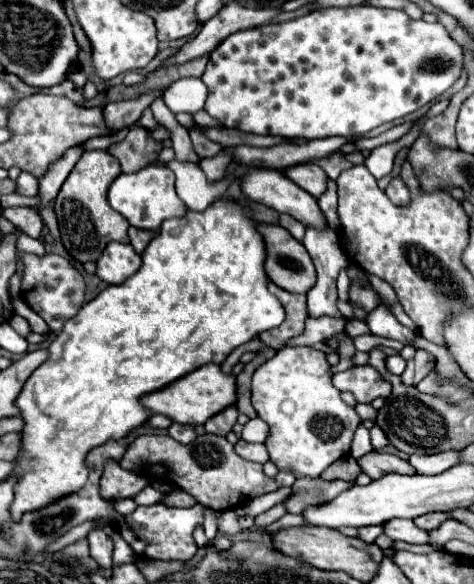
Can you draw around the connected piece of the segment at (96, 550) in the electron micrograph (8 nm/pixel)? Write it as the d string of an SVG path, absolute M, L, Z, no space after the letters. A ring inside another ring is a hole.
M90 531L88 533L90 541L90 555L104 567L112 567L112 554L114 544L111 538L104 531Z

